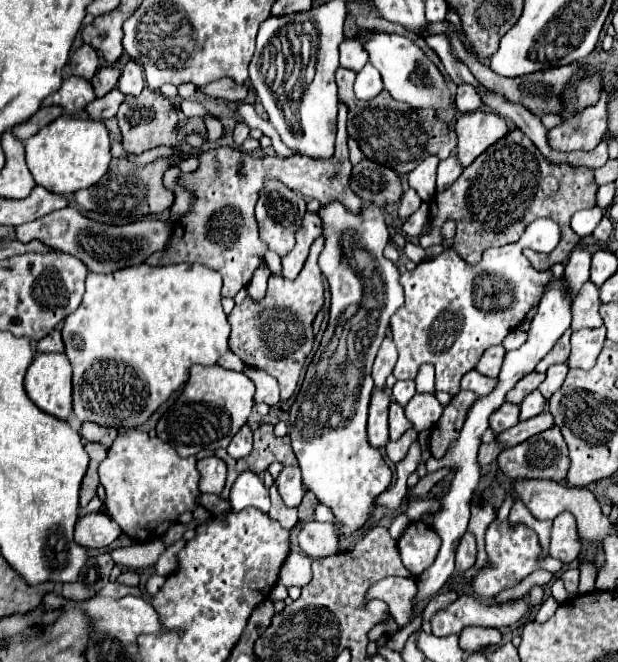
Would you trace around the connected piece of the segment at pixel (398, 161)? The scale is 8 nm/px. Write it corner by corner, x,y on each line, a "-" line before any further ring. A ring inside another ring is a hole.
340,67
336,71
336,83
340,101
348,105
348,133
358,139
364,155
382,165
392,165
400,175
410,173
416,165
428,157
436,155
438,159
446,159
454,151
454,131
448,129
446,123
436,119
436,113
426,113
424,109
414,109
410,105
402,105
390,97
390,93
380,93
374,101
358,101
352,85
356,73

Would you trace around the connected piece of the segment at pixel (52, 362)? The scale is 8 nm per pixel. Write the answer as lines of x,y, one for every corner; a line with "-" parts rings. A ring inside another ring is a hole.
36,353
24,389
46,413
68,419
72,413
72,367
64,353

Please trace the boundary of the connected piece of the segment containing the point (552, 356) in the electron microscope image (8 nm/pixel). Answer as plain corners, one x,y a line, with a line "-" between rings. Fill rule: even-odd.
566,331
560,337
560,341
552,347
552,351
536,365
536,371
538,373
546,373
548,367
558,365
558,363
566,363
568,361
568,355
570,355
570,331

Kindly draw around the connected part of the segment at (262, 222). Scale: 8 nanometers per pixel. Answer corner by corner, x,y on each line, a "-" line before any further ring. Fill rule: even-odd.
266,181
258,205
256,205
256,219
260,227
260,239
268,245
268,249
276,251
280,257
286,257
294,247
294,233
302,227
302,219
306,215
306,201
290,191
286,185
280,185
280,181

